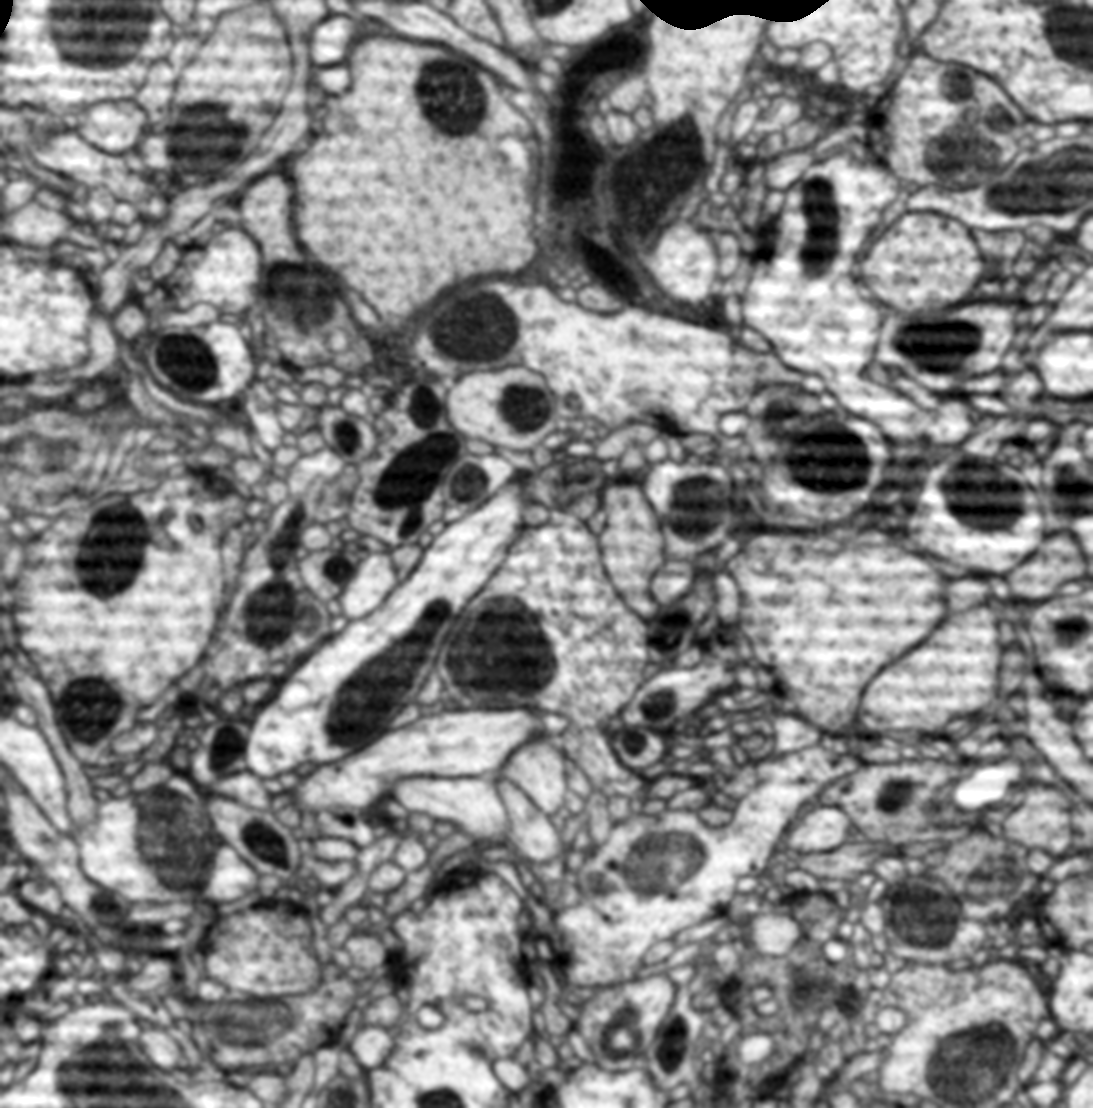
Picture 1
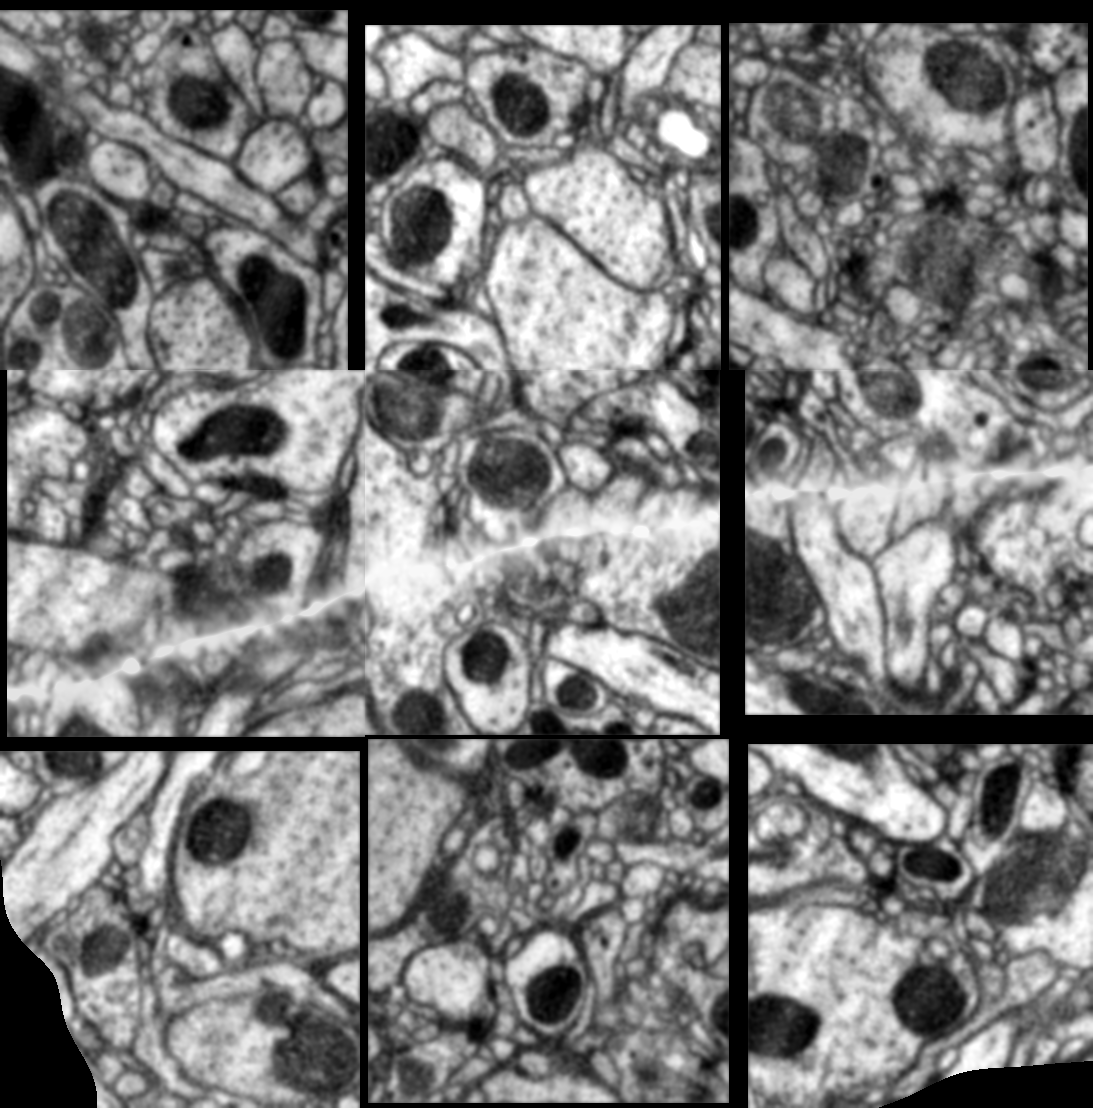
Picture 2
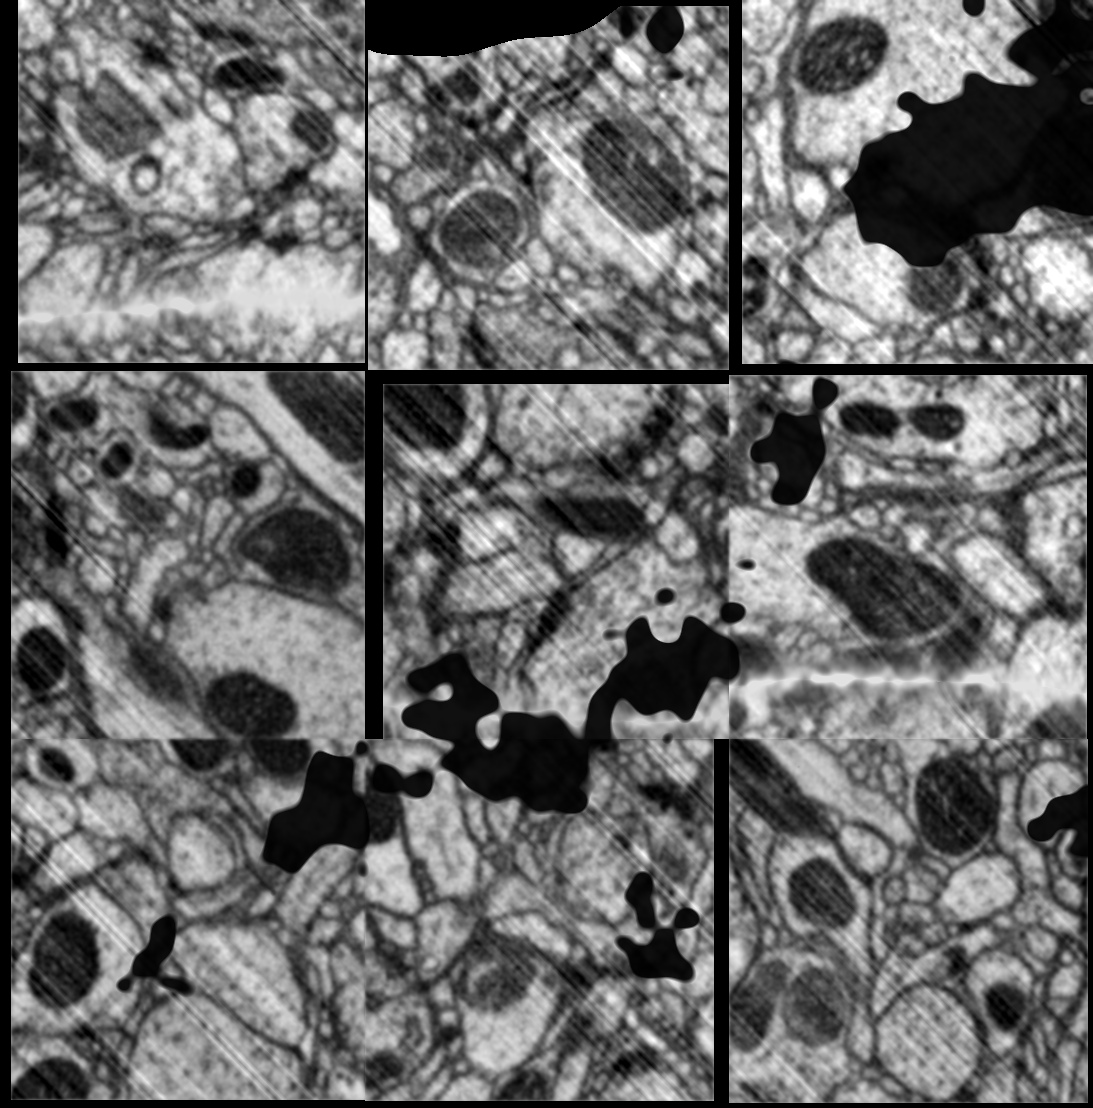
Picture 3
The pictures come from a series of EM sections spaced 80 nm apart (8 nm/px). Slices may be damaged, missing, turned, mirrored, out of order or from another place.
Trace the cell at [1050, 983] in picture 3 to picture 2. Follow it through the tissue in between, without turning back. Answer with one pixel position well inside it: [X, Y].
[291, 432]

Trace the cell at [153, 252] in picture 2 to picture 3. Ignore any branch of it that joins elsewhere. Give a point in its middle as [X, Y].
[944, 965]

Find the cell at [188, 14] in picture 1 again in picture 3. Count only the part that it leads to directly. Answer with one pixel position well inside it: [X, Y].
[791, 345]

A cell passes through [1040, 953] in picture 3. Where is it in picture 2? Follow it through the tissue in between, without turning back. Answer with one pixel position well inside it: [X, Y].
[297, 199]

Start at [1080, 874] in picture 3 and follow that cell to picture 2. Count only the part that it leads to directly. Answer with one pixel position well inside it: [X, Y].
[327, 104]

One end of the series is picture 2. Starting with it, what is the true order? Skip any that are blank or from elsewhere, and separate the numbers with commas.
2, 1, 3

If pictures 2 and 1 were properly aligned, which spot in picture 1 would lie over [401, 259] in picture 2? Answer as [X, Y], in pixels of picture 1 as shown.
[959, 473]

